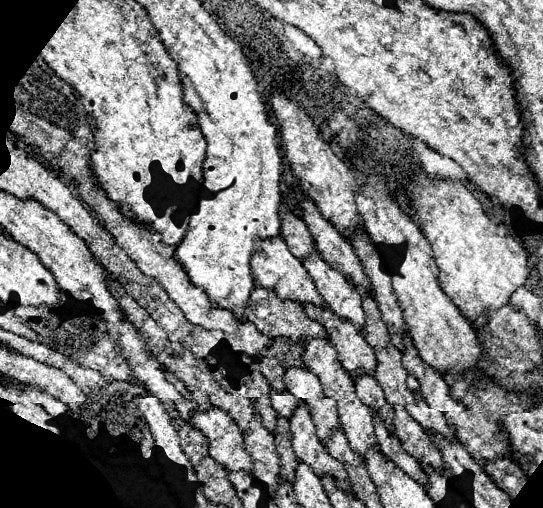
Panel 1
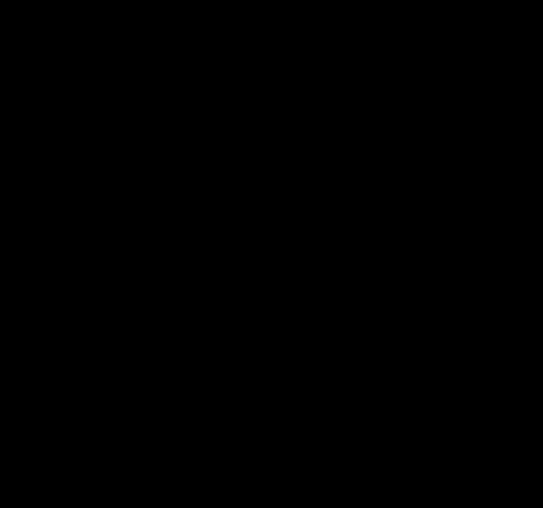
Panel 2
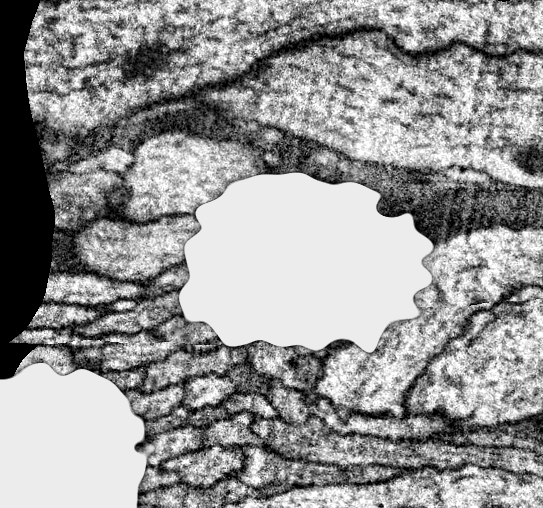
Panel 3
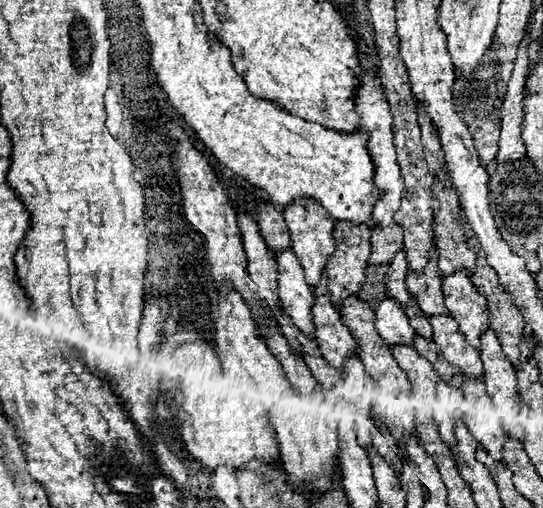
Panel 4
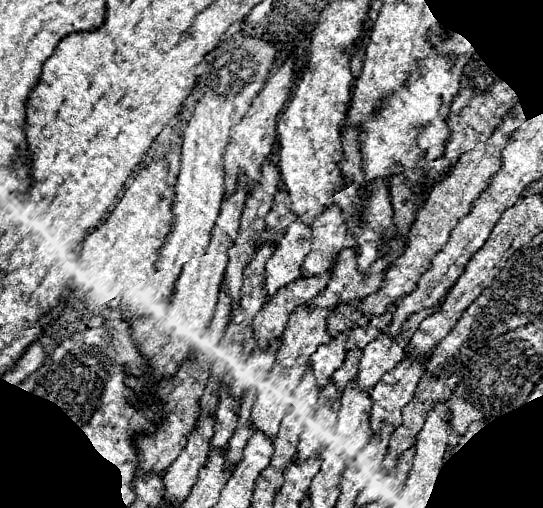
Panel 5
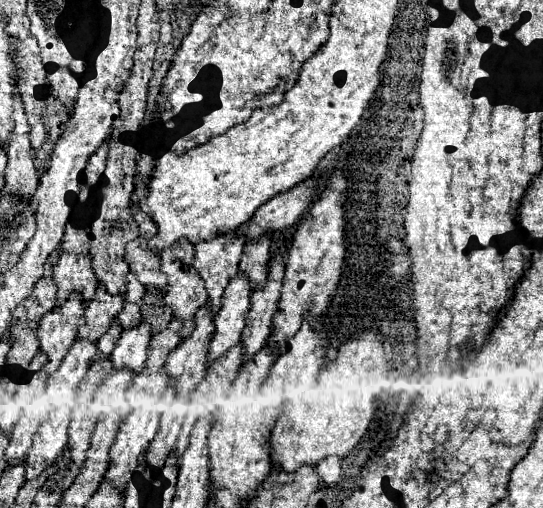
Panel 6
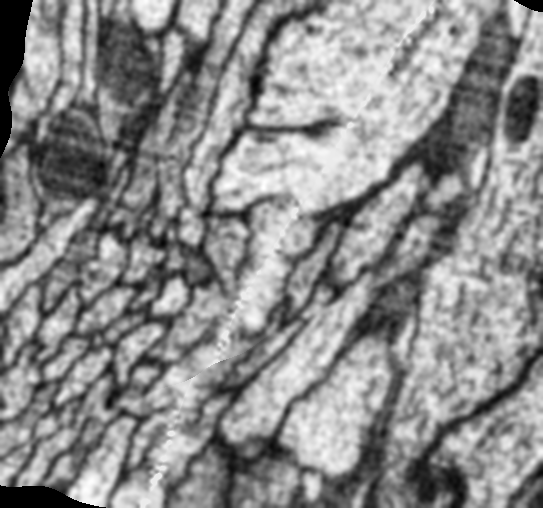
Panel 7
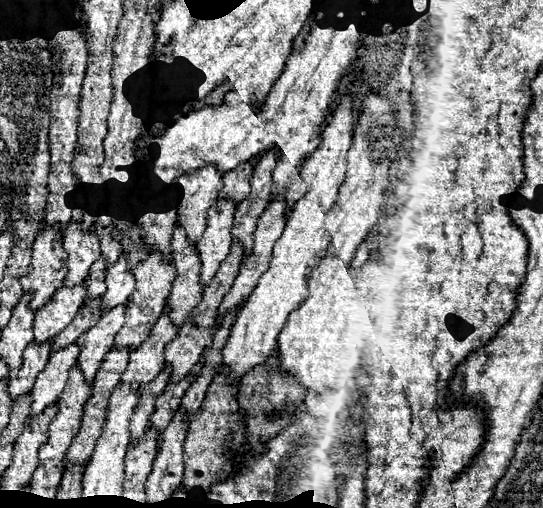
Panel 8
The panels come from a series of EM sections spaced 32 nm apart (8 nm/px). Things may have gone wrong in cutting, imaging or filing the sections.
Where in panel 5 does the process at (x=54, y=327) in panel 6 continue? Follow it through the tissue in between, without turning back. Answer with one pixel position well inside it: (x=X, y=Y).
(x=398, y=387)

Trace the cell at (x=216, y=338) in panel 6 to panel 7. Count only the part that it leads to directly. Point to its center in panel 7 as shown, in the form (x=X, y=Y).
(x=267, y=291)

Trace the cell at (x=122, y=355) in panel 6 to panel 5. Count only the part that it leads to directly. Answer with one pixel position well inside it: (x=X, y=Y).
(x=326, y=359)

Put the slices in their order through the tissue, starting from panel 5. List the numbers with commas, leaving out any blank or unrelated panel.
5, 8, 7, 1, 4, 3, 6

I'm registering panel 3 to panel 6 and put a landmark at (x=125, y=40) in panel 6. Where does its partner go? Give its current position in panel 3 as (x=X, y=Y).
(x=497, y=479)

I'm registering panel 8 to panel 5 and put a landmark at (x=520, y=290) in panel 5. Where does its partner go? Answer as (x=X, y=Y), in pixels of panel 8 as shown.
(x=22, y=102)

